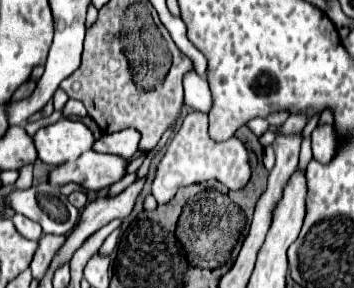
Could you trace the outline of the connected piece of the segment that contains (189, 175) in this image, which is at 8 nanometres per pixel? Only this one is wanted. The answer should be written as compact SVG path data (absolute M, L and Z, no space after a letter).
M189 112L175 132L173 140L167 144L165 154L157 166L155 178L151 182L151 194L155 196L157 204L169 202L177 188L207 182L207 180L219 180L229 190L241 190L247 186L251 178L251 166L249 166L249 154L247 148L239 138L229 138L227 142L213 142L207 134L207 114L205 112Z

